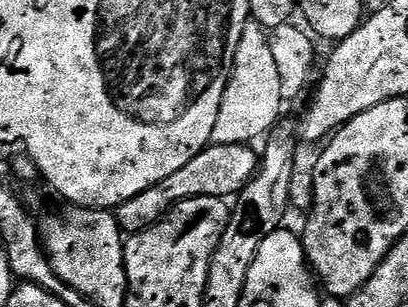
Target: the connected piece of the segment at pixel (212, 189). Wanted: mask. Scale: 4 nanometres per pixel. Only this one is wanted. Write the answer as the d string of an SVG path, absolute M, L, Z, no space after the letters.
M211 144L198 152L192 160L177 174L169 174L157 186L149 186L137 198L129 198L129 202L119 205L114 209L116 220L124 233L134 234L143 232L158 224L175 205L189 198L198 196L222 196L224 198L238 197L243 191L243 187L255 177L255 172L259 168L260 157L256 149L246 144Z

